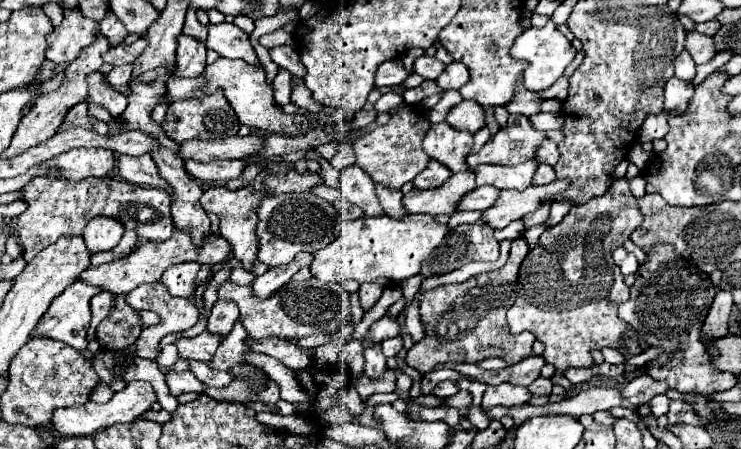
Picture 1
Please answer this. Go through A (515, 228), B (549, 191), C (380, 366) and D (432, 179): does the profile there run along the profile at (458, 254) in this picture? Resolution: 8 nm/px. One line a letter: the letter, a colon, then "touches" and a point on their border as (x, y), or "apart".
A: touches (494, 235)
B: touches (487, 223)
C: apart
D: apart

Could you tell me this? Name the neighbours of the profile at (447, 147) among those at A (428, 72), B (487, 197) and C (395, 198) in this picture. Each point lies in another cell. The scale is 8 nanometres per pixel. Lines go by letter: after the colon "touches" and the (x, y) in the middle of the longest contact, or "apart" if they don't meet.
A: apart
B: apart
C: apart

